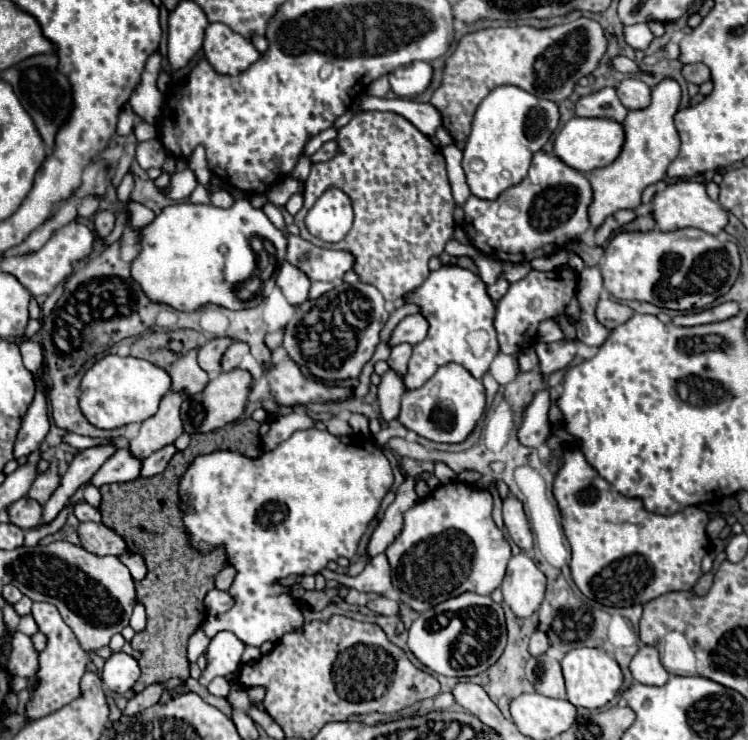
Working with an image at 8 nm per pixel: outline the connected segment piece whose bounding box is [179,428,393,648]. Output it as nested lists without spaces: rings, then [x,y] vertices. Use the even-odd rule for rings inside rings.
[[[309,428],[309,430],[297,430],[289,440],[281,442],[273,452],[263,452],[255,460],[251,460],[247,456],[241,456],[237,452],[213,452],[213,454],[197,456],[193,460],[193,464],[187,468],[187,472],[183,474],[181,484],[179,484],[179,494],[183,496],[183,502],[185,502],[185,514],[183,514],[185,526],[187,526],[189,534],[191,534],[191,542],[193,542],[193,546],[197,550],[209,552],[215,546],[225,546],[227,556],[229,556],[229,564],[237,570],[237,578],[235,578],[235,582],[233,582],[233,586],[229,590],[229,594],[235,598],[235,606],[231,610],[227,610],[225,614],[221,614],[219,618],[207,618],[201,624],[201,628],[205,630],[205,634],[209,638],[213,638],[219,630],[231,630],[245,646],[257,646],[259,648],[267,640],[277,642],[285,632],[301,630],[303,616],[301,616],[299,604],[289,596],[289,588],[287,586],[275,586],[273,582],[277,578],[283,578],[283,576],[289,576],[289,574],[317,574],[319,570],[323,570],[327,566],[327,562],[337,560],[339,556],[351,558],[355,554],[357,546],[359,546],[361,536],[365,534],[365,530],[369,528],[371,520],[375,518],[375,514],[377,514],[377,510],[381,506],[383,496],[391,490],[391,486],[393,486],[393,470],[391,470],[389,460],[383,456],[383,452],[371,440],[367,440],[363,436],[357,436],[357,434],[351,434],[351,436],[333,436],[327,430]]]

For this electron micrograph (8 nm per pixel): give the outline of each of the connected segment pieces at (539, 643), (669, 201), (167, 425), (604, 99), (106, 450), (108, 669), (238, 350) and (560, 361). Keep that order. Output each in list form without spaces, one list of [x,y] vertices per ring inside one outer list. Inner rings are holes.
[[[537,630],[529,642],[528,649],[531,656],[535,656],[535,658],[537,658],[537,656],[541,656],[541,654],[543,654],[547,648],[549,648],[549,639],[547,634]]]
[[[687,180],[669,184],[665,190],[657,192],[651,200],[651,216],[657,222],[657,230],[661,232],[673,232],[691,226],[709,234],[719,234],[727,224],[727,212],[707,196],[705,184]]]
[[[167,392],[159,404],[157,414],[141,422],[139,434],[129,440],[129,452],[137,460],[149,458],[153,452],[169,446],[183,434],[183,424],[179,422],[179,406],[183,394]]]
[[[603,88],[595,94],[587,94],[579,98],[579,102],[575,104],[575,112],[581,118],[605,118],[619,124],[629,114],[629,110],[621,104],[615,88]]]
[[[113,442],[81,450],[73,458],[73,462],[69,464],[69,470],[65,472],[61,486],[55,490],[55,494],[45,504],[45,508],[43,508],[43,522],[49,522],[51,518],[55,518],[55,514],[69,502],[73,492],[81,484],[87,484],[91,480],[91,476],[103,466],[103,462],[115,454],[115,450],[117,450],[117,446]]]
[[[115,652],[105,662],[101,678],[109,690],[125,694],[127,690],[133,688],[133,684],[139,678],[139,664],[133,656],[125,652]]]
[[[235,340],[235,342],[227,348],[227,352],[223,354],[223,360],[221,360],[223,370],[229,372],[229,370],[237,368],[239,362],[241,362],[241,358],[243,358],[243,354],[247,354],[247,352],[249,352],[249,346],[247,346],[245,342],[241,342],[241,340]]]
[[[559,340],[559,342],[539,342],[535,346],[537,358],[539,358],[539,372],[543,376],[549,376],[561,368],[565,368],[577,352],[577,344],[579,342],[569,342],[569,340]]]

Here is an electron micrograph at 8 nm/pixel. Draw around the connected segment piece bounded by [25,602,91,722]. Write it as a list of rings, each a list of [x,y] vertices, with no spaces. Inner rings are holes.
[[[33,602],[31,614],[37,622],[39,632],[45,634],[45,638],[47,638],[47,648],[43,652],[39,652],[39,668],[37,668],[37,676],[35,676],[35,688],[31,690],[31,698],[25,706],[25,720],[27,722],[43,718],[43,714],[51,714],[51,712],[67,706],[75,698],[79,698],[81,696],[79,682],[87,670],[87,664],[91,662],[89,654],[81,648],[77,636],[63,622],[59,610],[53,604]]]

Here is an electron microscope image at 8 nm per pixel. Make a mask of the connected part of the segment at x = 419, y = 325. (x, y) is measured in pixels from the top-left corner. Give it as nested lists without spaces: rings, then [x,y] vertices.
[[[421,314],[405,316],[405,318],[395,326],[395,330],[391,332],[389,346],[395,348],[395,346],[399,346],[399,344],[403,344],[403,342],[415,346],[415,344],[421,342],[425,336],[427,336],[427,320],[425,320]]]

